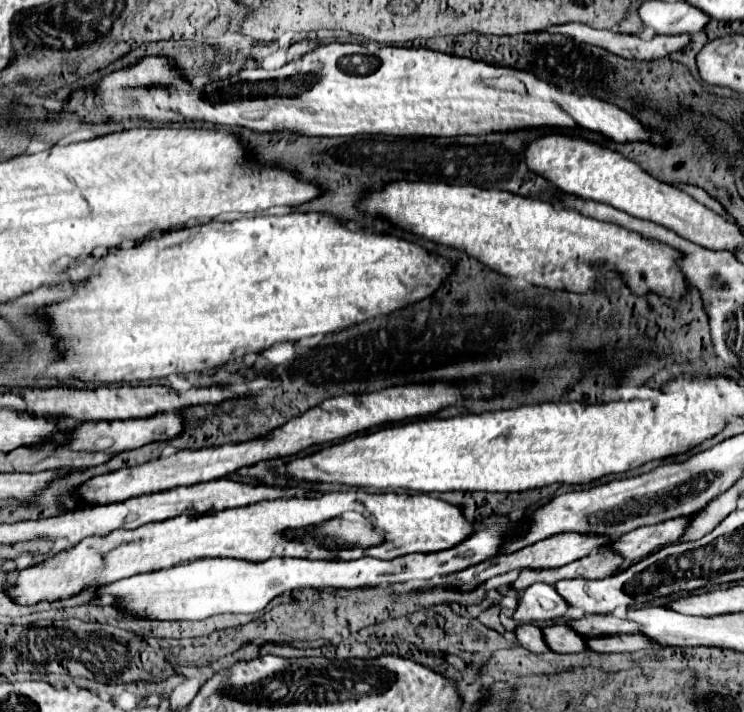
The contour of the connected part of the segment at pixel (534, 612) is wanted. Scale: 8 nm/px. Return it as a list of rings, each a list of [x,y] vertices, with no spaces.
[[[535,583],[521,593],[513,619],[519,623],[545,621],[545,619],[555,619],[559,615],[565,615],[567,609],[569,605],[557,595],[557,591],[551,585]]]

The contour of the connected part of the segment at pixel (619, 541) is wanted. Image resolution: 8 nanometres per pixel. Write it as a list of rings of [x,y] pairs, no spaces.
[[[677,517],[651,527],[633,529],[623,537],[611,539],[611,545],[607,549],[611,549],[613,553],[623,553],[625,559],[635,561],[671,541],[677,541],[683,535],[683,529],[687,523],[689,523],[689,517]]]

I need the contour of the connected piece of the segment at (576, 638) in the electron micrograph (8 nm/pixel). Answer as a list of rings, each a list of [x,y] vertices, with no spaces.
[[[565,625],[543,627],[543,641],[547,641],[547,649],[553,653],[577,653],[585,651],[585,639]]]

